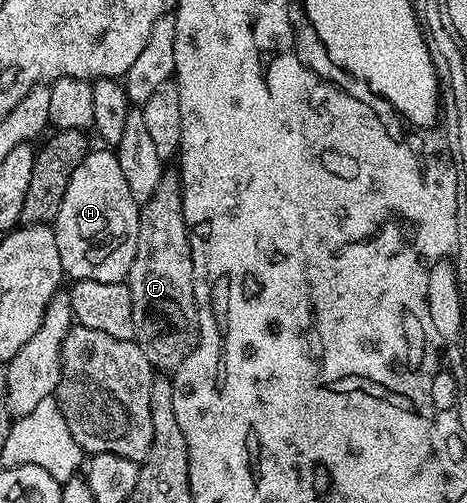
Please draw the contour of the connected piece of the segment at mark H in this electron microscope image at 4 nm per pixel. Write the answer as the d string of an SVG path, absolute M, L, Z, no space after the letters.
M110 149L87 151L84 161L76 165L68 189L64 189L64 201L60 213L54 218L53 229L56 237L56 249L60 249L62 270L71 280L112 281L121 283L129 276L132 261L136 257L138 244L138 212L140 205L135 202L128 185L124 182L124 173L120 170L117 154Z

